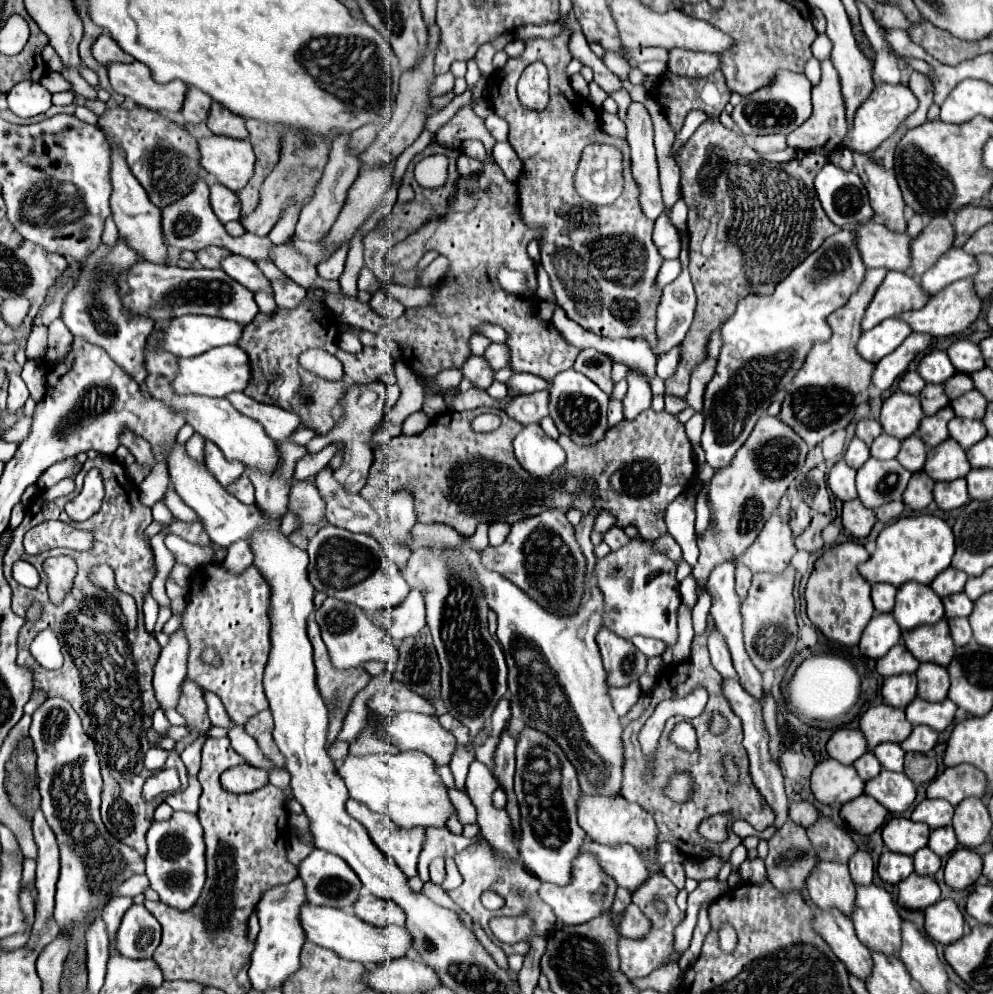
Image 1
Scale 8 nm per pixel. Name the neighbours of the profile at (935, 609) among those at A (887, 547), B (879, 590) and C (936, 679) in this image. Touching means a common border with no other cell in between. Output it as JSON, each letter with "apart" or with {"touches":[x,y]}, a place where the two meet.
{"A":{"touches":[914,582]},"B":{"touches":[894,600]},"C":"apart"}

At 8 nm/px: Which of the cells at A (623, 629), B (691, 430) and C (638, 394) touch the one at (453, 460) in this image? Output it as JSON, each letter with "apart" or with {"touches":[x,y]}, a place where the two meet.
{"A":{"touches":[645,538]},"B":{"touches":[686,435]},"C":{"touches":[637,414]}}

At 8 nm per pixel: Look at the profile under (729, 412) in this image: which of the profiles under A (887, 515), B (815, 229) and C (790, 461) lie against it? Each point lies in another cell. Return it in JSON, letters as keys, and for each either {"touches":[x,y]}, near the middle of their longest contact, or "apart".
{"A":"apart","B":{"touches":[780,281]},"C":{"touches":[743,443]}}

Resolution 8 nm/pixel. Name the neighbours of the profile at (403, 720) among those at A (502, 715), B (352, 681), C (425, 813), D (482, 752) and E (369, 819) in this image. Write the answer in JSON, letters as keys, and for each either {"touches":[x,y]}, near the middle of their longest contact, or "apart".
{"A":"apart","B":"apart","C":{"touches":[420,752]},"D":"apart","E":"apart"}

